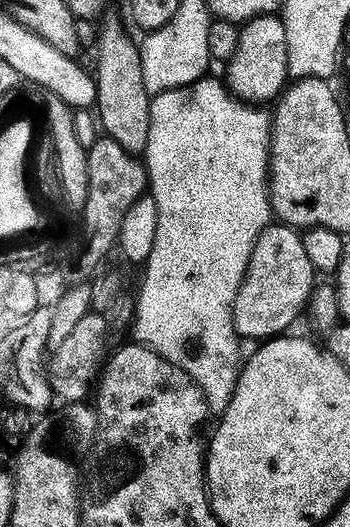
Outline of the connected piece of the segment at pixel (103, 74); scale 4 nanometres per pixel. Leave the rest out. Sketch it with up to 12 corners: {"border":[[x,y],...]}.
{"border":[[116,18],[99,33],[101,107],[124,104],[123,148],[141,155],[152,124],[141,47]]}

